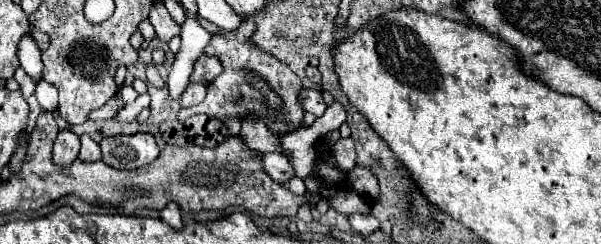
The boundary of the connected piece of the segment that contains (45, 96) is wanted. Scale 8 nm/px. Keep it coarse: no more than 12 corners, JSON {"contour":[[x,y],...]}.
{"contour":[[37,82],[35,96],[43,110],[57,108],[57,88]]}

